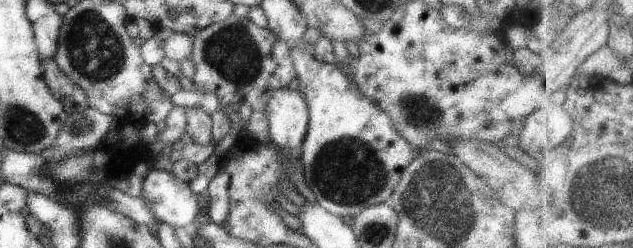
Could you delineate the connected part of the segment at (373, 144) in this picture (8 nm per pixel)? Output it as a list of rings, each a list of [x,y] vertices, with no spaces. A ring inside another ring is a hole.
[[[292,48],[291,56],[298,80],[309,109],[309,126],[301,145],[299,161],[305,171],[306,185],[316,201],[328,213],[338,217],[354,217],[371,205],[388,201],[397,186],[402,170],[420,153],[410,147],[393,128],[392,120],[370,98],[361,94],[357,85],[334,64],[321,62],[313,56]]]

